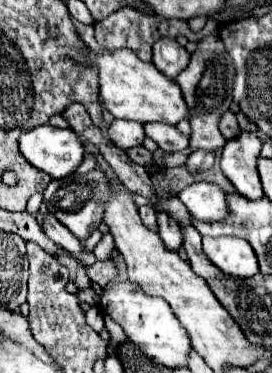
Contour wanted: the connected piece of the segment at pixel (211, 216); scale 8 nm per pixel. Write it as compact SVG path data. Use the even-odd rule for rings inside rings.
M208 181L186 185L178 193L178 199L186 205L188 213L198 221L208 221L208 223L220 221L228 213L224 191Z

